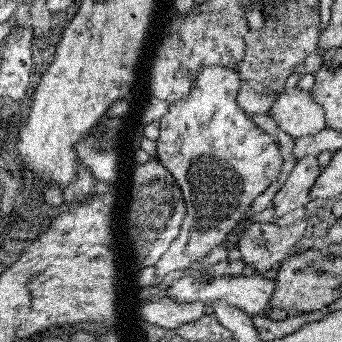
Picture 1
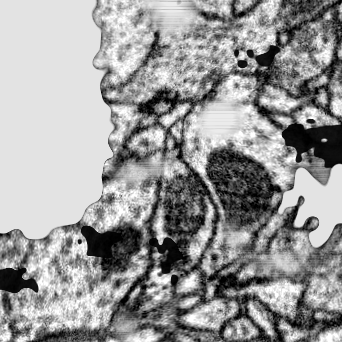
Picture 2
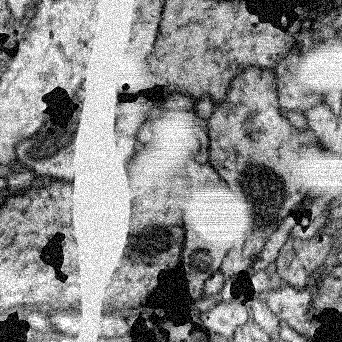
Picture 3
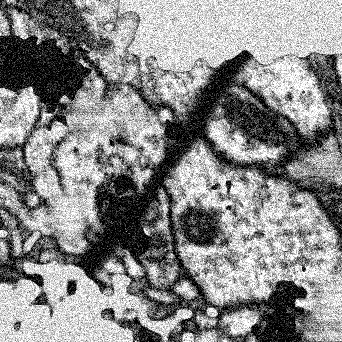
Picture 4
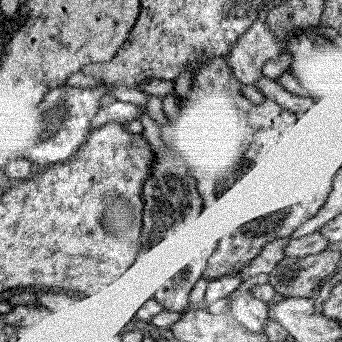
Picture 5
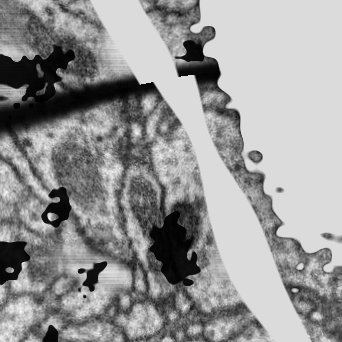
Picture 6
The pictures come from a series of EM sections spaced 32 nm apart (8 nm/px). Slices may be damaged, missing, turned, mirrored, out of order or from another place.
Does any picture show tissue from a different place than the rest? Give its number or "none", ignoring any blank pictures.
none

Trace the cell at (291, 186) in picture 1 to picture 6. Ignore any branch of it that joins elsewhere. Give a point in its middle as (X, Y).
(36, 217)

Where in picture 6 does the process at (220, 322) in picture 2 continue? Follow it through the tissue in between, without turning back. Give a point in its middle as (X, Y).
(145, 319)

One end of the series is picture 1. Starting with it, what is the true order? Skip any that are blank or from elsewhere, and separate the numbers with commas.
1, 2, 3, 4, 5, 6

